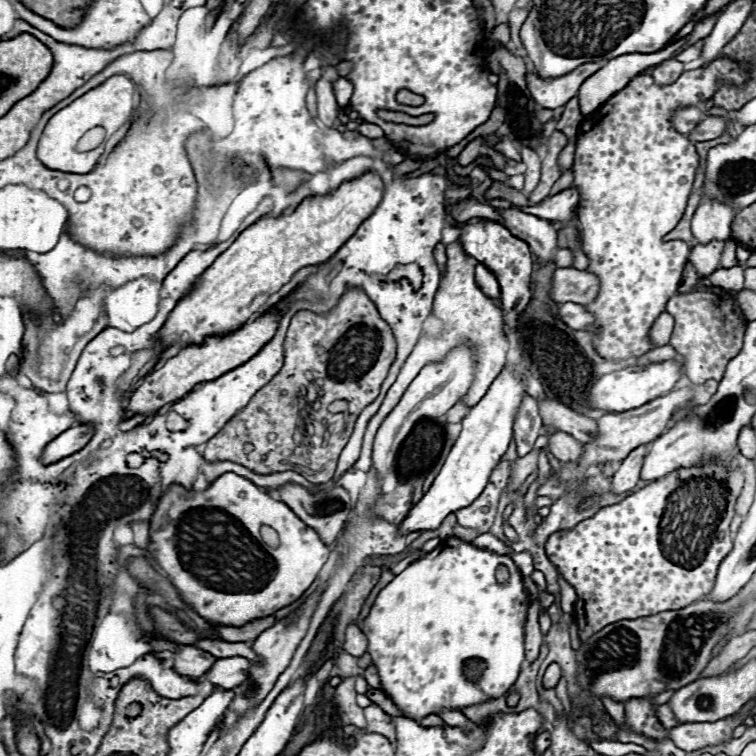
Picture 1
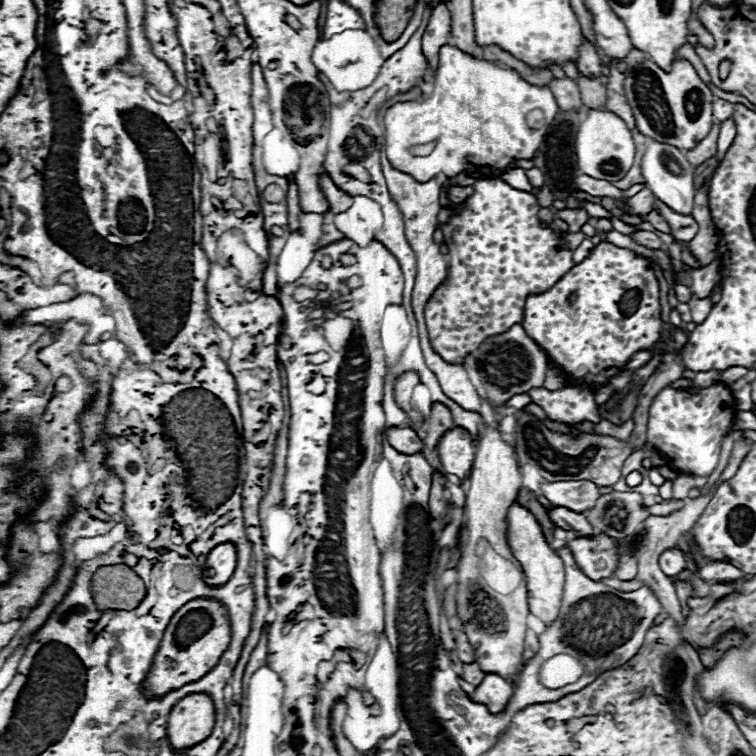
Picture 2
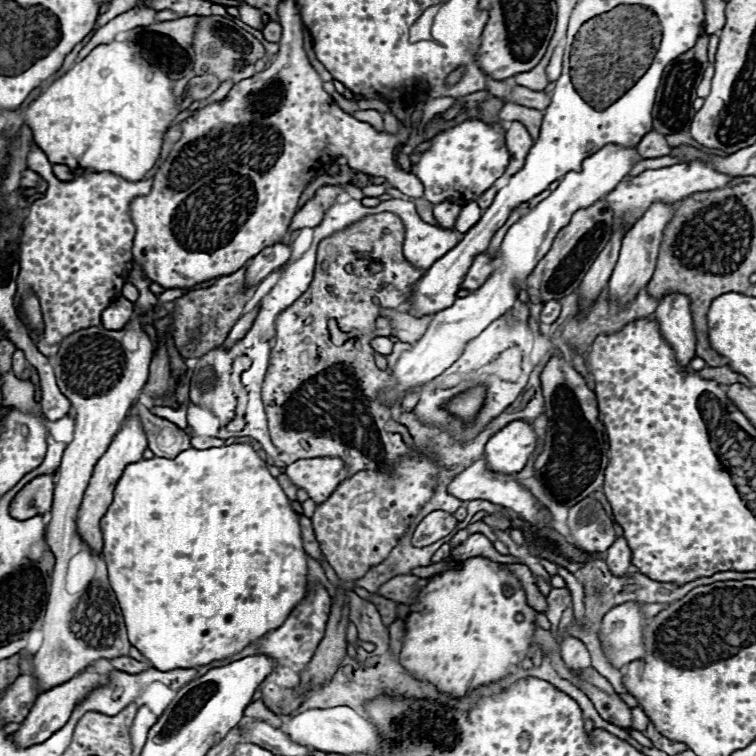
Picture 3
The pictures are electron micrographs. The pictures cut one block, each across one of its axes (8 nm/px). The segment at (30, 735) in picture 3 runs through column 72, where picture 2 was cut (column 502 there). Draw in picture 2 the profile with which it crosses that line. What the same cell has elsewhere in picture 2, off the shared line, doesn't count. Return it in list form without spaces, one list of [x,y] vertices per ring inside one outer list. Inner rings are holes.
[[[490,672],[480,682],[480,686],[476,686],[476,692],[470,696],[470,700],[486,704],[492,714],[498,714],[500,710],[504,710],[506,702],[510,700],[510,694],[512,694],[512,684],[502,676]]]

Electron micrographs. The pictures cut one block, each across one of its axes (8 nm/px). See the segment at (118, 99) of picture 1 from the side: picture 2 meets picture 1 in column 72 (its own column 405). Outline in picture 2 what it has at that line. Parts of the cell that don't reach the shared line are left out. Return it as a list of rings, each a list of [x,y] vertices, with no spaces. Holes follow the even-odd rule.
[[[448,44],[440,48],[438,56],[432,96],[396,102],[384,112],[386,156],[390,164],[418,182],[428,182],[440,172],[456,176],[468,170],[502,170],[512,160],[532,158],[558,112],[550,88],[528,84],[516,70],[478,60]],[[532,110],[540,110],[538,128],[532,128],[528,122]],[[430,140],[438,140],[432,154],[422,158],[410,154],[412,146]]]

